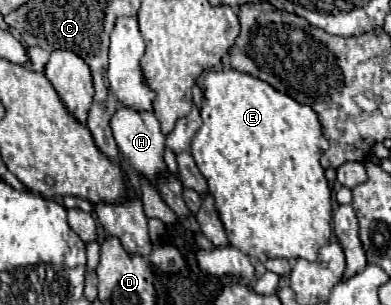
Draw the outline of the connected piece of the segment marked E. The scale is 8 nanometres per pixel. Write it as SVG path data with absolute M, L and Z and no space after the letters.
M236 69L210 71L204 79L202 127L192 139L192 157L200 173L208 181L208 189L216 199L216 209L226 227L230 243L248 257L260 261L272 257L284 259L316 259L318 249L332 235L332 203L330 183L320 165L322 153L328 149L320 119L310 105L298 103L286 93L276 91L270 83Z

